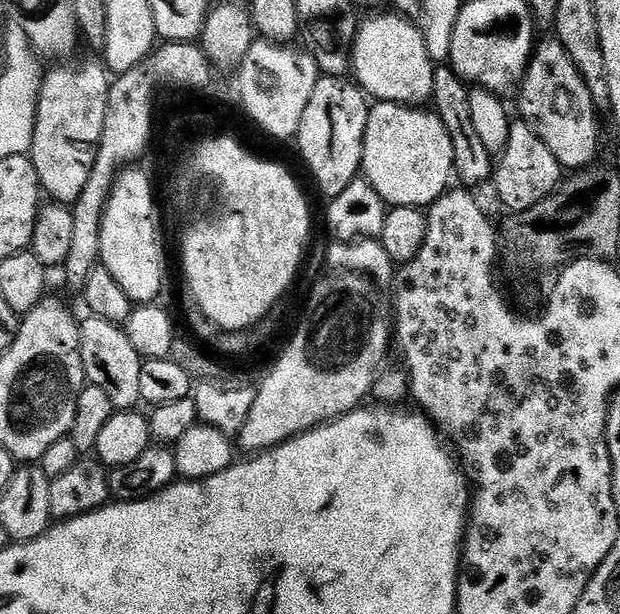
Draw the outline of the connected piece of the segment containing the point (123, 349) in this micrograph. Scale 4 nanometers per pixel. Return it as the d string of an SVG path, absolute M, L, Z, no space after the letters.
M86 315L79 324L78 353L82 357L81 372L86 373L86 381L102 388L114 407L134 407L140 401L140 353L129 341L129 336L121 324L103 317Z

